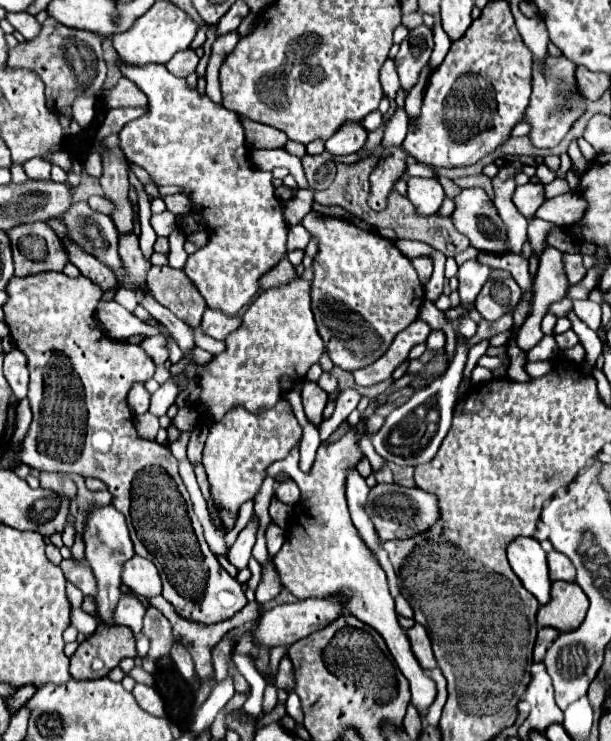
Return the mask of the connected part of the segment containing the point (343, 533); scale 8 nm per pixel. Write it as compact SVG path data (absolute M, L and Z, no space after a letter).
M350 426L348 432L336 442L322 444L318 448L312 470L294 480L300 486L302 496L294 506L286 542L274 558L274 564L280 572L284 588L288 588L300 600L312 596L324 598L336 592L348 600L348 608L344 612L372 626L386 640L386 646L394 656L400 672L410 682L412 704L424 718L436 698L436 684L428 674L424 674L424 668L416 660L406 630L398 624L398 614L394 608L394 598L388 590L386 572L380 568L380 564L376 564L376 560L372 560L372 556L368 556L368 548L360 544L360 536L356 536L356 530L352 528L350 512L346 506L346 476L358 466L362 458L364 452L358 444L356 426Z

